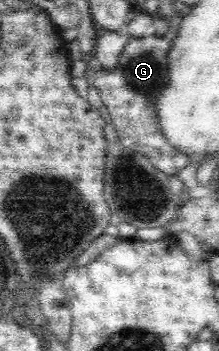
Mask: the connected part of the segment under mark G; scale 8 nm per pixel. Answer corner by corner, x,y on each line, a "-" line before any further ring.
153,34
144,38
134,38
125,44
122,51
123,60
116,68
97,68
94,86
103,105
107,107
119,142
147,156
159,171
175,175
189,165
189,156
167,142
163,130
157,125
157,114
153,109
155,93
161,93
165,87
169,49
171,39
168,35

